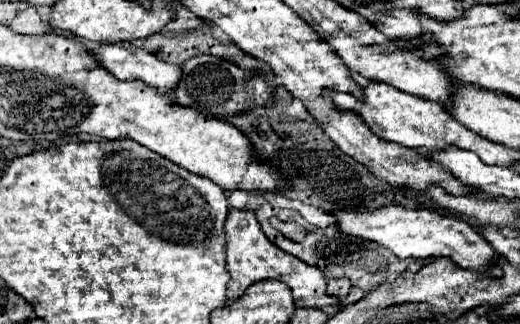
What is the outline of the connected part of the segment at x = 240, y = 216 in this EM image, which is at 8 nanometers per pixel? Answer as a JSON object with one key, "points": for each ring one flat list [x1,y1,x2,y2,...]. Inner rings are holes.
{"points":[[229,208,227,220,225,220,225,232,227,232,227,272,231,274,231,280,227,284,227,300,235,300,249,288,253,282,259,280,279,280,285,282,293,290,295,304,299,308,325,308,325,306,337,306,339,300,333,296,327,296,325,292,325,276,319,268,313,268,295,256,289,256,281,248,273,246,273,242,261,232,261,226,251,210,235,210]]}

